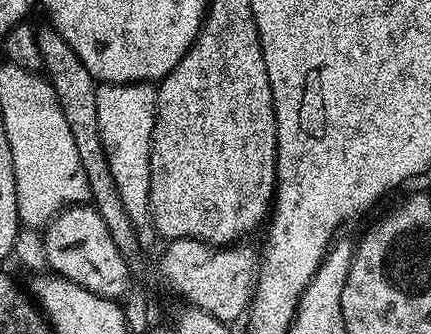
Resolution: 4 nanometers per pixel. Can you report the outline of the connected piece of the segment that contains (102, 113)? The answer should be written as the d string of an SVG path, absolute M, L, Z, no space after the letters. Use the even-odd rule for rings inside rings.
M102 84L97 89L97 94L98 139L101 140L104 148L108 170L112 174L112 182L115 183L116 194L131 221L145 221L150 211L150 139L154 129L155 89L150 84Z

